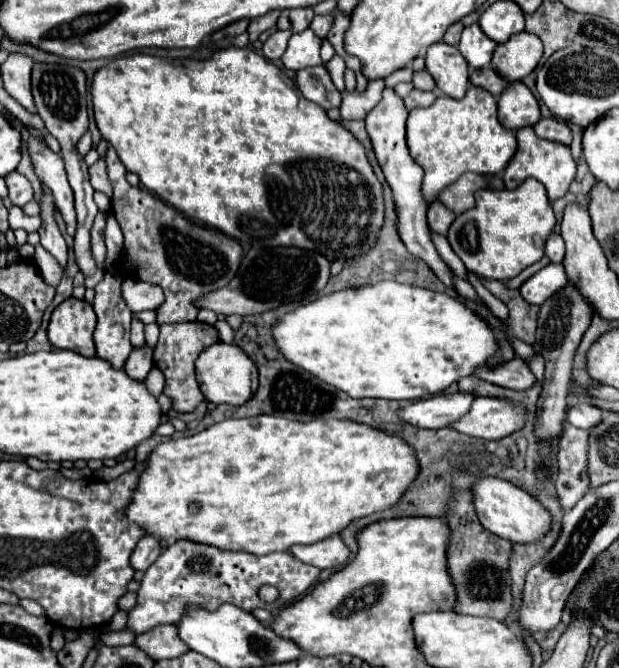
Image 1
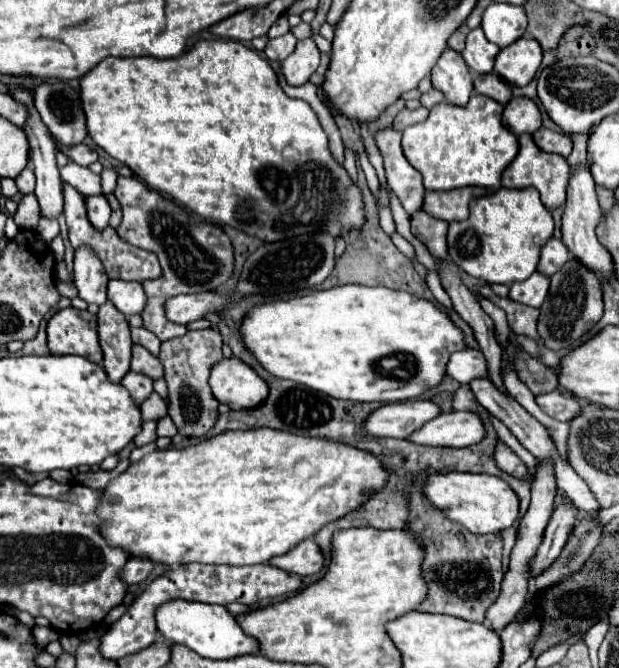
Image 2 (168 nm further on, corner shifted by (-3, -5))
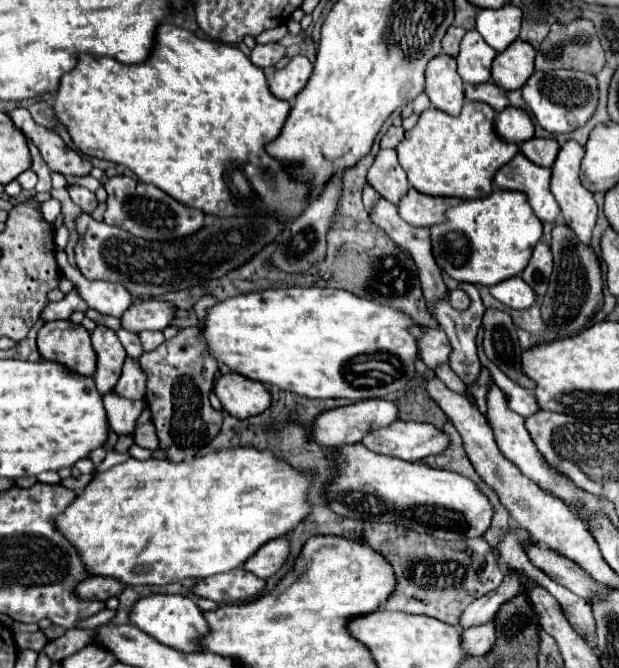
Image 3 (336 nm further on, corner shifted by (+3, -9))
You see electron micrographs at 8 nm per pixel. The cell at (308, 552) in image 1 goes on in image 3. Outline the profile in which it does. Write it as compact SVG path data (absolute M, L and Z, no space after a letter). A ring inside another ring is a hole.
M274 538L272 542L266 542L252 558L250 562L244 564L244 570L256 574L258 578L268 578L272 574L276 574L284 560L288 556L288 540L282 538Z

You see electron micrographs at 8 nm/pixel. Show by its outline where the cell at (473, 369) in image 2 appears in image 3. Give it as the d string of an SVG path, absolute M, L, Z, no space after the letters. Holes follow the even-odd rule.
M420 324L412 326L412 334L416 334L418 346L420 346L420 360L426 362L428 368L436 368L442 362L448 362L450 354L450 342L446 334L440 328L424 328Z

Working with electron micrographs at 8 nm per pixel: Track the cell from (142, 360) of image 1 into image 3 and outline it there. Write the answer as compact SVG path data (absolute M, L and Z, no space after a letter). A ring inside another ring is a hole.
M110 392L104 396L104 408L106 408L110 430L116 432L118 436L130 436L136 430L136 420L144 410L144 402L126 400Z

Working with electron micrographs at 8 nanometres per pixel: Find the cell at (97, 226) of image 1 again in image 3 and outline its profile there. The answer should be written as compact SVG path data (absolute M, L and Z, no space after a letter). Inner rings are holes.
M68 186L68 192L70 192L70 198L72 198L72 202L74 204L78 204L84 212L92 212L94 208L96 208L96 196L90 192L90 190L86 190L84 186Z

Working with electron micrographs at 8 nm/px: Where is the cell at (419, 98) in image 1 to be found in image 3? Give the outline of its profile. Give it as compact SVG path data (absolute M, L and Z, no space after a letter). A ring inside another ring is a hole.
M390 126L388 132L380 140L380 148L396 148L402 142L402 138L404 138L404 130L396 128L396 126Z

